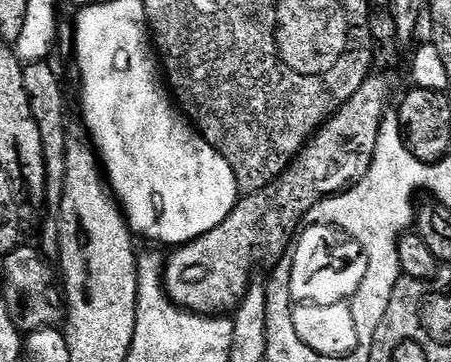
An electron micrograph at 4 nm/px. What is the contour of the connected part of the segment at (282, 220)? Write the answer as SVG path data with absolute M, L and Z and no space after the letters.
M373 73L369 75L365 82L362 83L360 89L357 89L357 93L353 95L345 103L345 105L339 107L338 111L335 112L334 115L331 116L330 119L327 120L326 123L323 124L322 127L319 128L318 131L315 132L314 135L311 136L310 139L307 140L305 146L301 151L301 160L303 159L303 163L296 162L294 167L291 170L288 170L286 173L279 176L278 179L275 180L274 183L271 183L267 186L267 188L263 191L257 192L256 195L243 195L240 198L239 202L236 203L235 207L229 213L229 217L225 221L221 221L221 225L217 225L217 229L213 229L209 233L205 233L201 237L197 237L191 243L184 243L182 245L176 246L174 248L175 251L171 256L167 255L165 259L165 270L162 273L162 282L164 287L166 288L166 293L168 298L171 299L176 306L183 308L186 311L190 311L197 315L203 316L226 316L228 313L234 312L236 307L239 306L239 303L242 302L243 298L246 297L247 289L253 282L253 276L251 276L251 270L254 269L255 263L263 263L267 262L267 265L274 265L279 262L279 259L283 254L288 250L287 242L292 239L293 236L300 230L301 224L304 222L304 215L309 213L311 209L319 202L321 202L325 198L325 192L322 191L319 187L310 187L307 183L317 183L320 181L321 176L324 175L325 171L327 171L327 191L326 194L328 196L334 197L338 195L340 192L347 191L348 188L353 187L362 177L364 177L365 173L367 173L370 169L370 163L373 161L374 150L377 148L377 139L378 139L378 129L381 126L382 121L385 116L386 109L385 101L389 95L389 81L387 78L378 75L378 73Z

